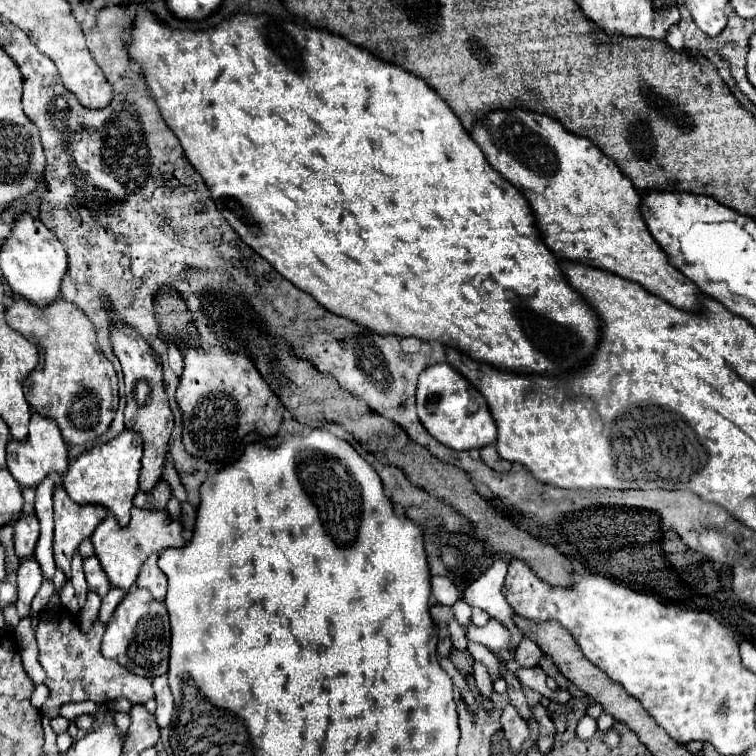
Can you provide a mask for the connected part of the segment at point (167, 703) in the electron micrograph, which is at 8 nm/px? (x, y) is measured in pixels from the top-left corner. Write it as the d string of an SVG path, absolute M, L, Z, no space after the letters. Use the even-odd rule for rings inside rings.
M166 675L154 679L154 693L156 693L156 701L158 701L156 721L158 721L160 727L166 727L166 725L170 725L172 713L174 713L174 697L170 693L168 677Z

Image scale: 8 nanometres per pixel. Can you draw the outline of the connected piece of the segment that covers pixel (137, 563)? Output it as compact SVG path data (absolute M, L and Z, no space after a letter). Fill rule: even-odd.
M132 507L132 517L126 527L120 527L118 521L114 521L114 515L106 515L106 519L96 527L90 539L110 583L124 591L130 591L134 587L138 571L150 553L158 553L168 547L184 547L182 523L178 519L172 519L166 509Z

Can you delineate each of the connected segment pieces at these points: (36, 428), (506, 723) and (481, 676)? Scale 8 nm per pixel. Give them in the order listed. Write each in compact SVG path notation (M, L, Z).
M32 411L26 439L22 441L10 439L6 451L8 451L8 469L20 485L38 485L48 473L58 471L62 475L68 469L68 445L64 443L58 431L58 423L54 423L50 417L38 415L36 411Z
M506 705L502 709L500 723L502 723L502 729L504 729L504 735L508 739L510 749L520 751L524 739L528 739L528 735L530 735L528 723L518 715L518 711L512 705Z
M474 661L474 679L476 679L476 685L478 685L480 693L488 699L492 695L492 681L490 681L488 669L480 661Z

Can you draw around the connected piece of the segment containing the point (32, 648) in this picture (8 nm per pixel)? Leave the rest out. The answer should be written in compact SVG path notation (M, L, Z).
M22 619L20 625L14 629L16 641L18 641L18 649L24 661L24 669L28 671L28 677L38 685L44 681L44 671L42 665L38 663L38 647L36 647L36 639L34 639L34 631L30 627L30 619Z

